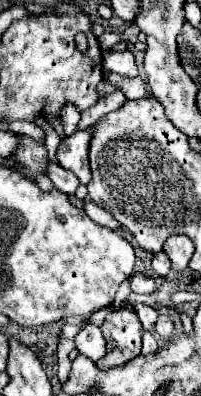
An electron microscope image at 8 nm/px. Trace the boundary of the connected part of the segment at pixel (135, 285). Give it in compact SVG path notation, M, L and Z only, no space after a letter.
M134 274L130 278L130 284L132 284L132 292L136 294L150 294L156 290L154 278L150 274Z

